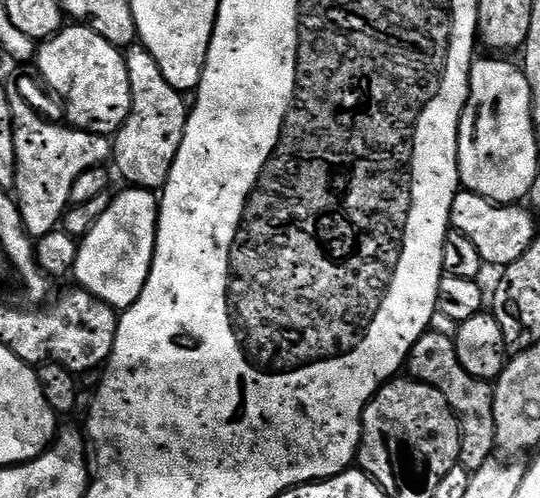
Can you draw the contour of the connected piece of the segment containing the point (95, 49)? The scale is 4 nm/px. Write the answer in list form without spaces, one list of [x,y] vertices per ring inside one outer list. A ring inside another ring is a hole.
[[[68,24],[58,31],[53,38],[39,43],[34,59],[34,66],[40,69],[44,82],[64,101],[64,110],[68,113],[67,121],[77,130],[85,130],[91,134],[105,136],[115,135],[124,126],[124,121],[130,116],[132,93],[130,92],[130,76],[128,75],[128,60],[121,47],[112,46],[98,32],[83,24]]]

